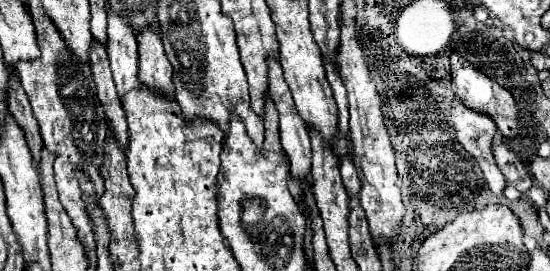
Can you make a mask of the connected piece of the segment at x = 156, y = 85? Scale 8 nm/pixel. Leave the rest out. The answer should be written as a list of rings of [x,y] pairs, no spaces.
[[[154,29],[138,33],[138,77],[154,91],[174,93],[172,65],[164,55],[160,35]]]

